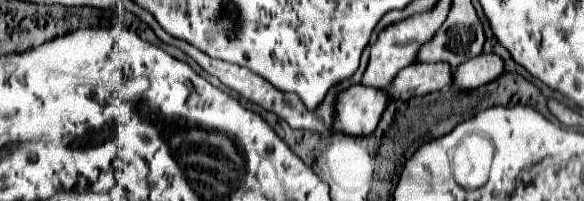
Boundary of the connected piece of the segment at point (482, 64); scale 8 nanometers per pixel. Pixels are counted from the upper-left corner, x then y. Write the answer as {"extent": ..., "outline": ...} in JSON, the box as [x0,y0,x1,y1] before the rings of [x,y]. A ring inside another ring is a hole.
{"extent":[453,53,503,89],"outline":[[[495,53],[479,55],[463,65],[459,65],[453,73],[453,85],[459,89],[477,89],[503,73],[503,59],[495,57]]]}

